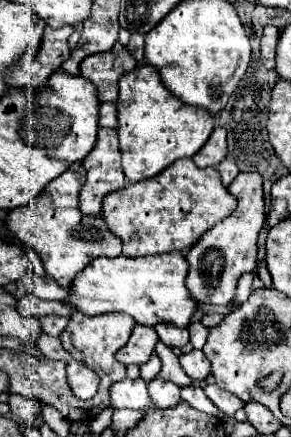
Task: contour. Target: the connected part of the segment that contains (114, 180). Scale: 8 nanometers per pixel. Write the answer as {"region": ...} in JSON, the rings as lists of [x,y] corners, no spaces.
{"region":[[[101,127],[95,149],[83,159],[87,181],[79,195],[79,209],[85,215],[101,213],[101,201],[107,193],[123,189],[127,179],[121,169],[121,149],[117,129]]]}

